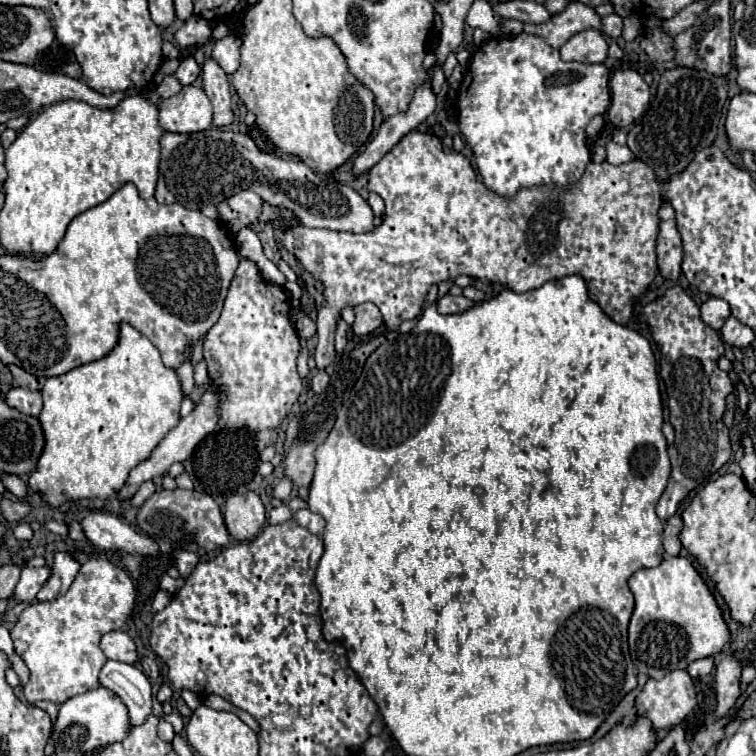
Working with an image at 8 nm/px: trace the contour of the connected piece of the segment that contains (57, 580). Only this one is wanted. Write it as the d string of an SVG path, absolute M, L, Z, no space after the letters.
M64 551L56 553L52 575L50 575L48 583L38 591L36 601L54 601L54 599L62 597L68 591L68 587L72 585L78 569L80 569L80 565L68 553L64 553Z

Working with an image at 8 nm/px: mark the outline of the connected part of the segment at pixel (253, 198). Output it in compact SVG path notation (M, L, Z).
M240 191L216 205L222 223L230 231L240 231L260 215L262 199L252 191Z

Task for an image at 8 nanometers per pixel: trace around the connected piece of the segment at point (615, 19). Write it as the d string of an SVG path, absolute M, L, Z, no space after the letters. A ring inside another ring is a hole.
M612 13L608 17L602 19L602 31L608 35L608 37L620 37L622 35L622 17Z

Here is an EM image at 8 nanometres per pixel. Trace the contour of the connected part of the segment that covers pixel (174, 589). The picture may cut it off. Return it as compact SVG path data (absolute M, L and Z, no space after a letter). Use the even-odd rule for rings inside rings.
M163 573L160 577L160 588L166 590L171 595L175 595L183 585L184 579L182 577L173 579L167 573Z

